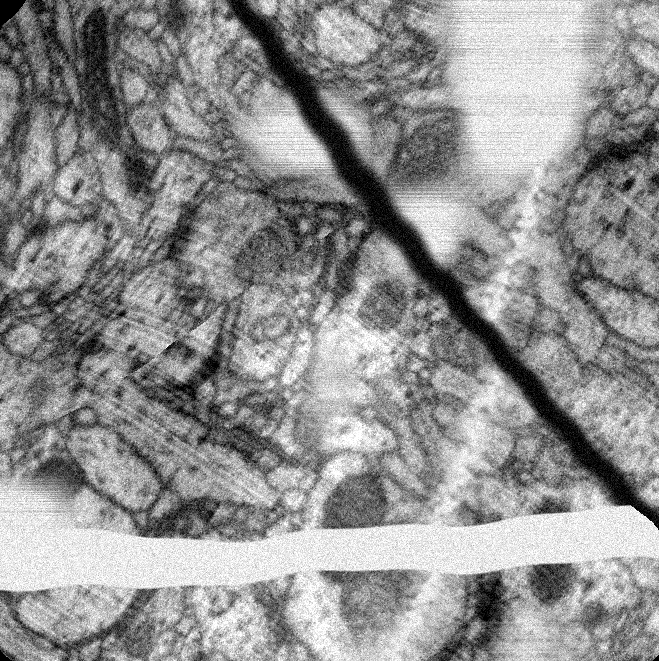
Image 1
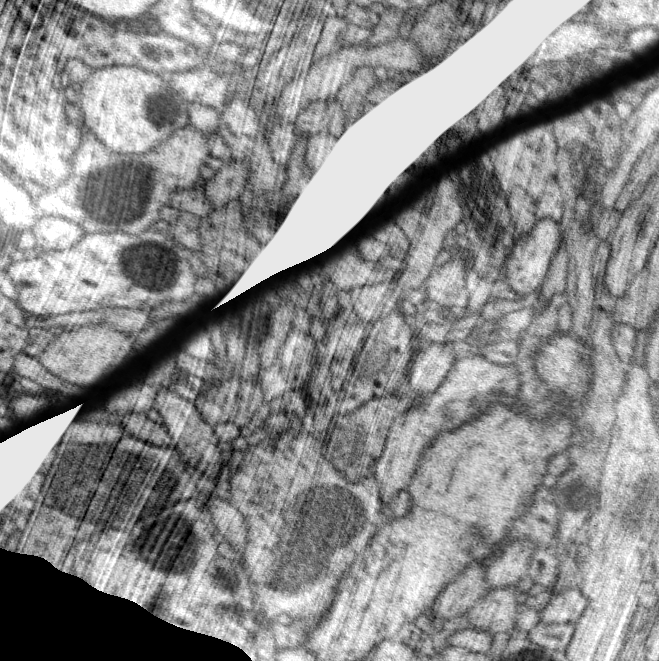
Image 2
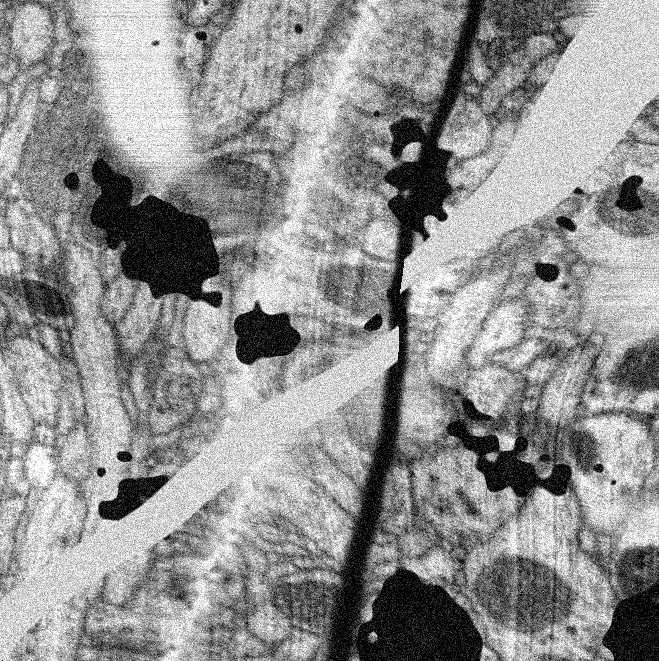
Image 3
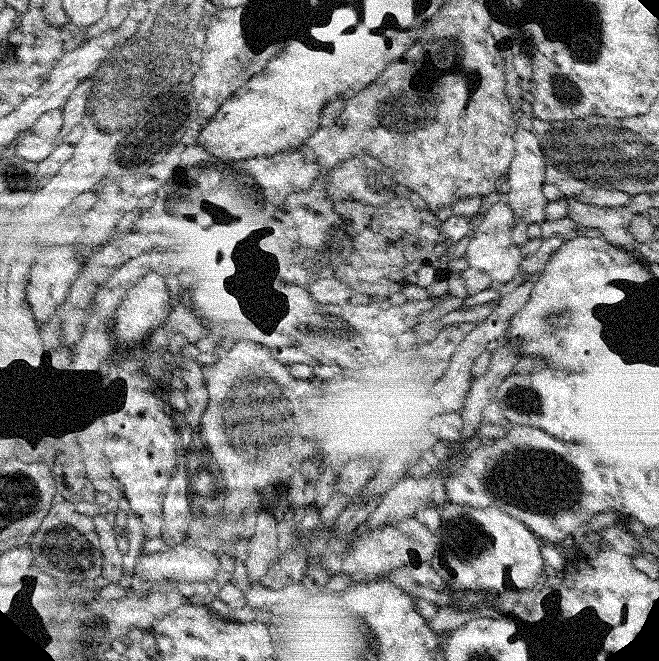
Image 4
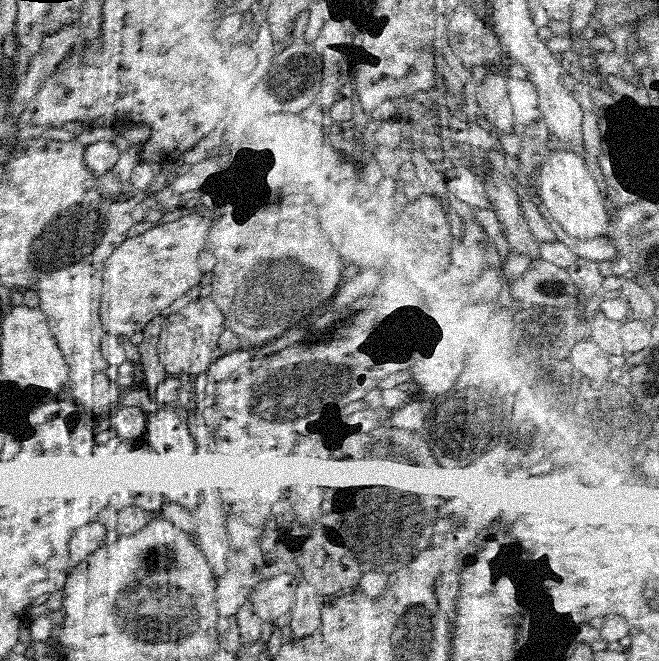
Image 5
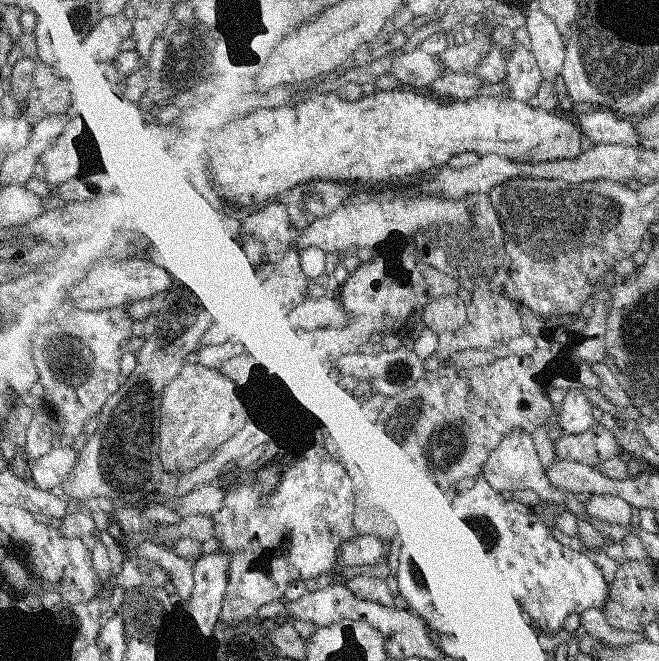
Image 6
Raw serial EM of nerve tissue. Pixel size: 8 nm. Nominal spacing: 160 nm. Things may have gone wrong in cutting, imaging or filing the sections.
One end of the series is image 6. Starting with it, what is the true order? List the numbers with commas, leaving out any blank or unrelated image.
6, 2, 4, 3, 5, 1

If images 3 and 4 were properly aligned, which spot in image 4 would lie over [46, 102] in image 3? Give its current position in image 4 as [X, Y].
[134, 26]

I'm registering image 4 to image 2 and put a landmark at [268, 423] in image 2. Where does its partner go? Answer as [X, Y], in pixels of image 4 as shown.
[463, 211]

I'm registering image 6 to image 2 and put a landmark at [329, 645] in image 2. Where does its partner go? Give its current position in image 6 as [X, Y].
[622, 138]

